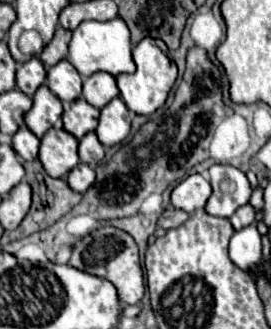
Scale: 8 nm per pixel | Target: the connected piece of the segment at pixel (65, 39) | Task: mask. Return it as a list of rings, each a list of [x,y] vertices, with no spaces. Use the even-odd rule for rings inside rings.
[[[57,26],[53,40],[43,48],[43,52],[39,54],[39,60],[41,60],[47,68],[53,66],[55,62],[59,62],[59,60],[63,60],[63,58],[67,56],[67,52],[69,52],[69,42],[71,42],[71,32],[65,30],[65,28],[61,28],[61,26]]]

